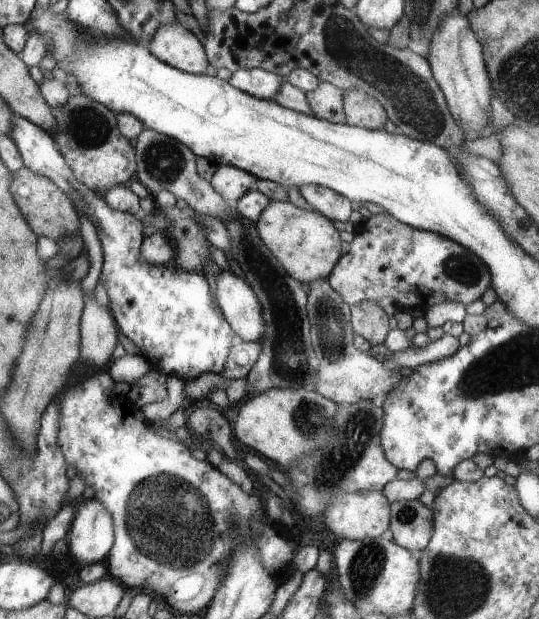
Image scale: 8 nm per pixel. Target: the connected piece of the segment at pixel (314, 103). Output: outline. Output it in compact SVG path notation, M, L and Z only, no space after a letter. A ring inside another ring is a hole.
M319 81L319 88L306 94L313 116L327 122L346 124L341 92L342 90L334 84Z

